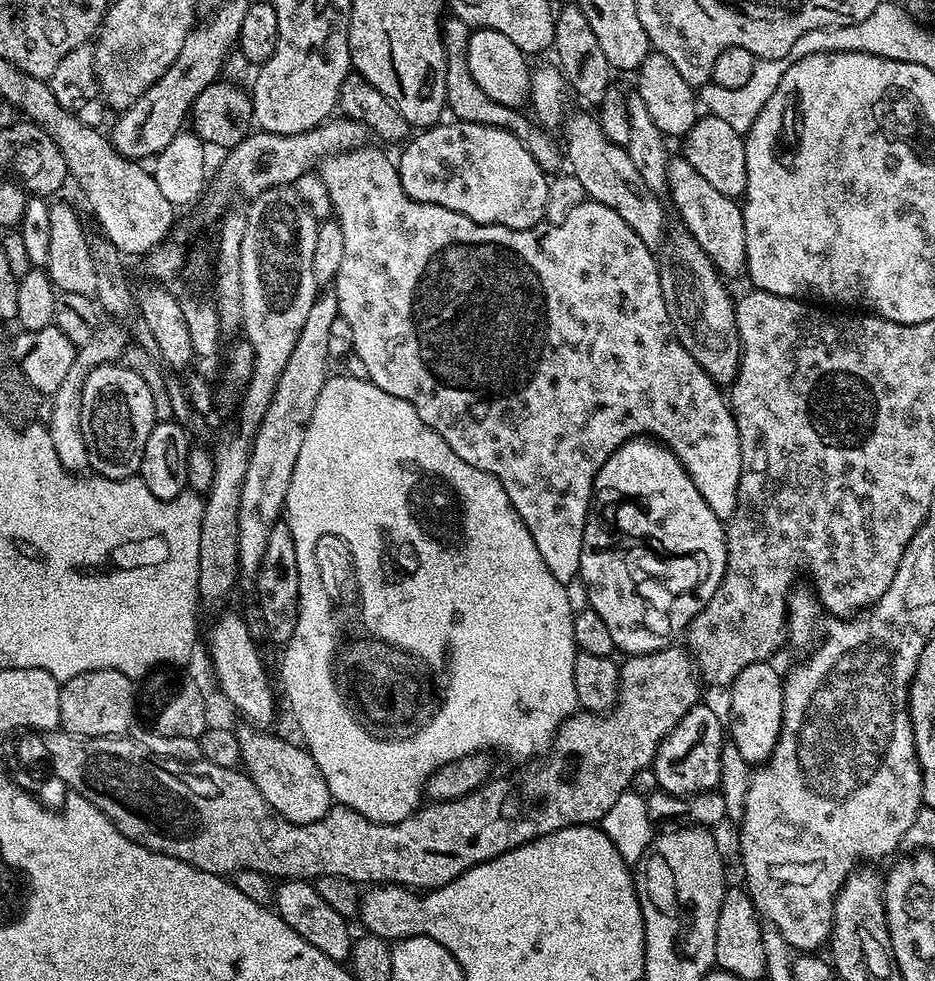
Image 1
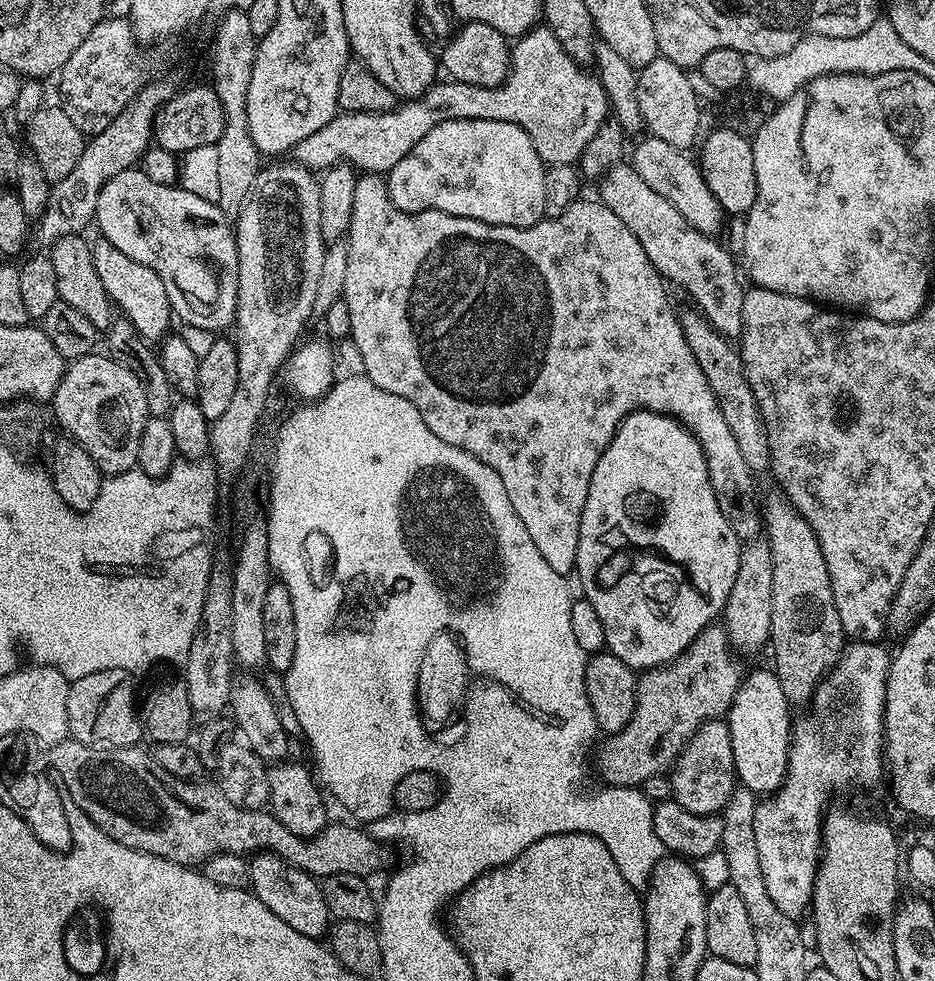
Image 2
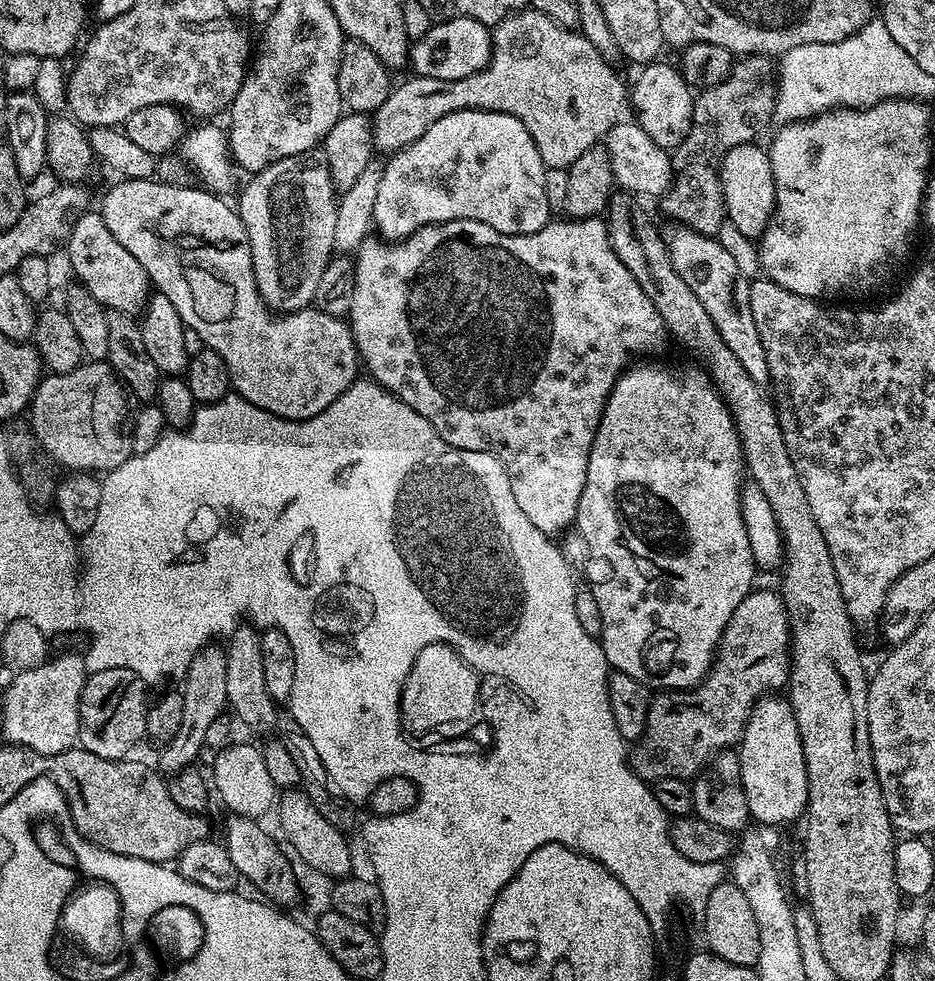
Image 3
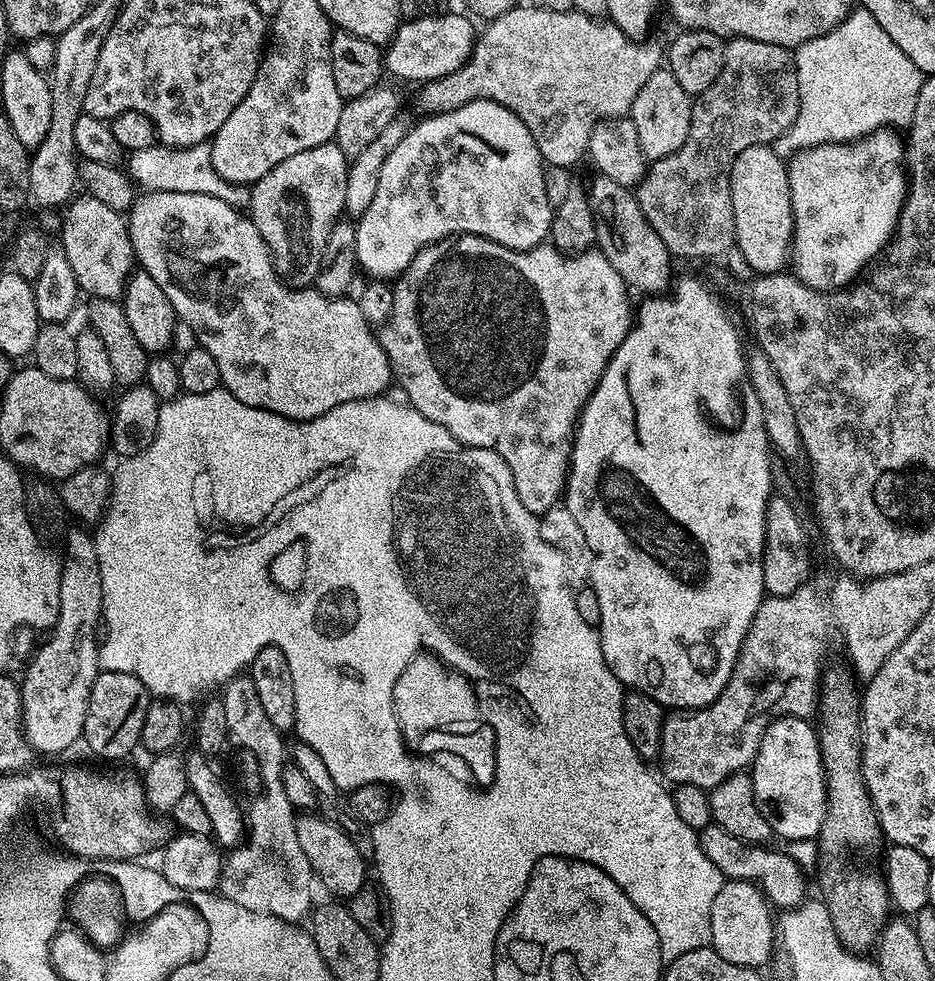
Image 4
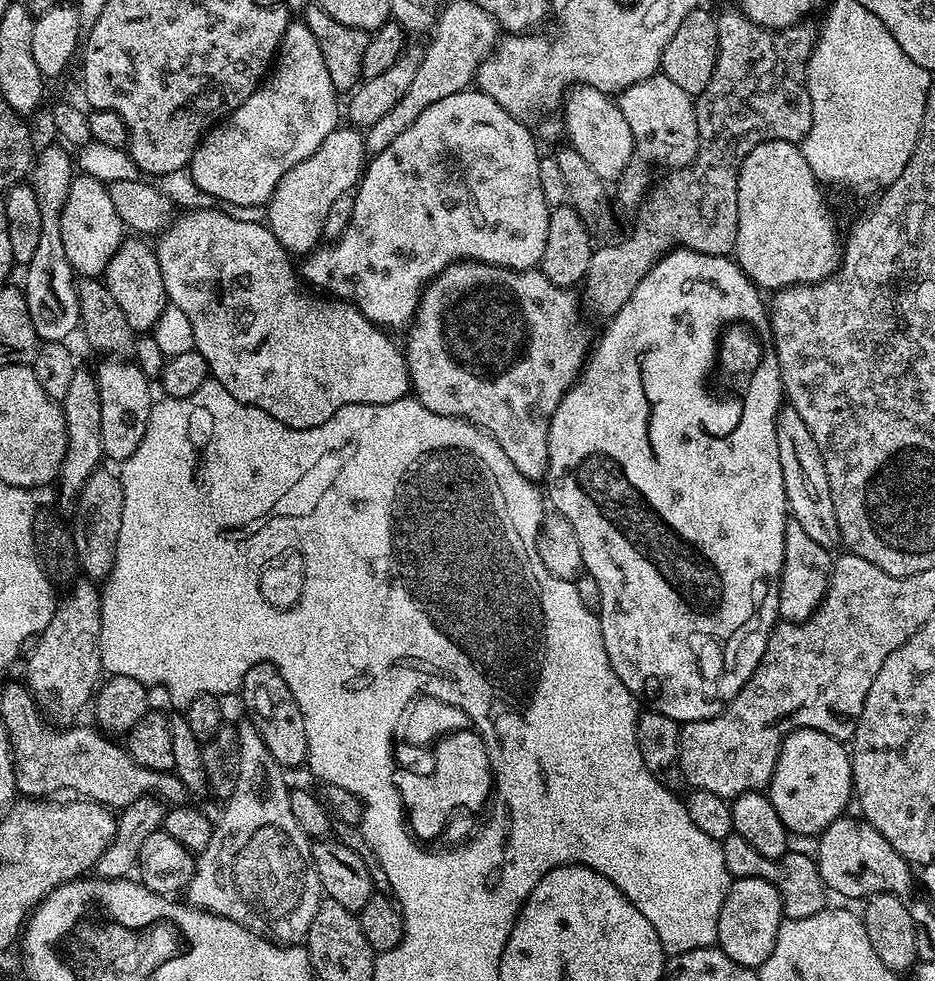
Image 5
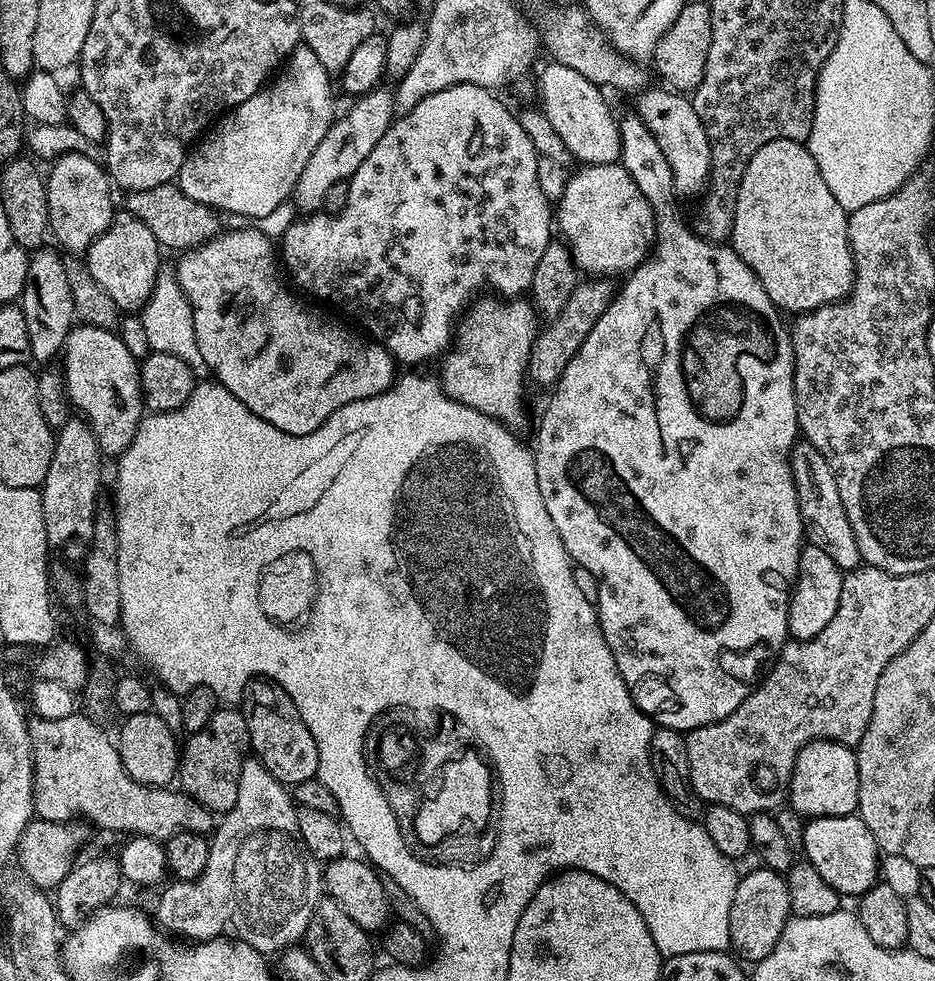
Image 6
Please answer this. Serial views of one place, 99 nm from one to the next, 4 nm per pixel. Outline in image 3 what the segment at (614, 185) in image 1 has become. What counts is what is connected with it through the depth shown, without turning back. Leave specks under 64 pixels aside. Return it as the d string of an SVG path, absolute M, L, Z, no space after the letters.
M676 226L673 229L673 232L666 236L666 245L670 262L674 264L674 270L678 270L678 278L682 278L682 282L686 282L686 286L690 286L690 290L694 290L694 294L698 298L698 302L702 302L706 314L710 314L710 322L714 322L718 334L722 334L722 342L726 342L726 346L730 346L730 350L737 356L738 362L742 362L746 374L750 374L750 378L761 386L767 385L769 379L766 350L762 346L762 338L759 336L758 326L754 322L754 310L750 310L749 277L744 277L744 272L740 269L735 254L726 245L719 244L716 236L704 236L692 228L683 226Z

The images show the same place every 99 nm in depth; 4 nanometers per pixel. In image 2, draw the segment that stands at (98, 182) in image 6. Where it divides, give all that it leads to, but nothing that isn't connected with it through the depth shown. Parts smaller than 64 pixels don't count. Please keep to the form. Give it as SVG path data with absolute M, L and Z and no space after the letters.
M103 238L97 241L92 244L92 258L94 270L98 272L98 278L102 282L102 290L106 290L119 311L120 308L124 311L121 312L123 319L131 322L143 340L163 341L169 335L168 327L174 324L174 313L170 298L166 298L166 286L162 286L162 278L158 278L158 274L150 270L150 266L142 266L142 262L136 262L122 254L110 241Z

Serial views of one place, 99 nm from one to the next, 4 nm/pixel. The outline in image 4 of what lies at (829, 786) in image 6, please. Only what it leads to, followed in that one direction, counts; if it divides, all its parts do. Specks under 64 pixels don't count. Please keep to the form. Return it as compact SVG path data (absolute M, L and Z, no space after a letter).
M777 716L762 734L758 754L752 759L750 775L756 805L773 833L784 840L815 841L826 816L828 784L824 780L820 738L817 729L808 724L802 716Z

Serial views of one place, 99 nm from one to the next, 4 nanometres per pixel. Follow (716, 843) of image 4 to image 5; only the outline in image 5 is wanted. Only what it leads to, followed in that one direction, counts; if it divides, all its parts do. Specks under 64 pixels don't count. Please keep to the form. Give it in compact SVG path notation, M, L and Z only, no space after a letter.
M735 834L727 836L721 843L720 849L722 858L726 858L726 870L729 877L738 880L762 878L777 888L784 903L784 915L787 919L810 918L810 914L818 914L824 908L829 907L829 888L824 884L817 861L811 855L808 854L808 857L804 852L790 850L780 860L771 860L758 854L758 850L754 850L754 846L746 842L746 838Z

